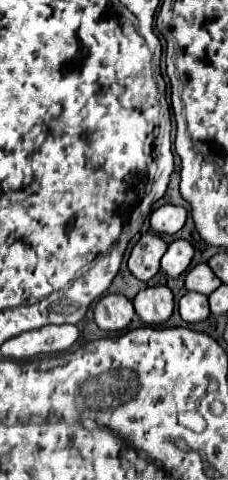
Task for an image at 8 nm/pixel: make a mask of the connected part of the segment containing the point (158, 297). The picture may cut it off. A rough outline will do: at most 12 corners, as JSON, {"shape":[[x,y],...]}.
{"shape":[[166,285],[146,287],[132,303],[144,325],[160,325],[174,311]]}

